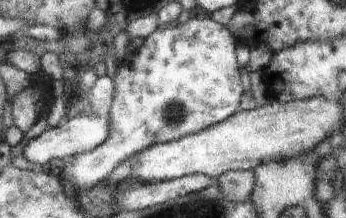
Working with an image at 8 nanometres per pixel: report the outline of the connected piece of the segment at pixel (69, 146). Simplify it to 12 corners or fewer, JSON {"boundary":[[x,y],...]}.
{"boundary":[[97,76],[88,114],[49,128],[23,151],[32,164],[66,160],[106,142],[116,88]]}

